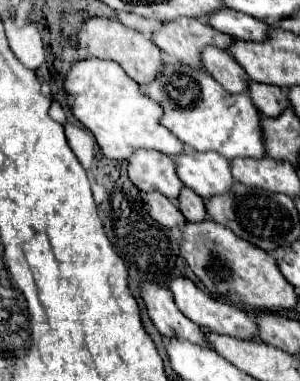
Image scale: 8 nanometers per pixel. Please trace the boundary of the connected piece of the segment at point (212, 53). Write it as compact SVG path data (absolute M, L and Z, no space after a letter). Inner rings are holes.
M205 47L201 53L201 65L211 73L215 81L219 81L229 93L245 93L245 83L249 77L241 71L239 63L229 57L227 51L219 47Z

